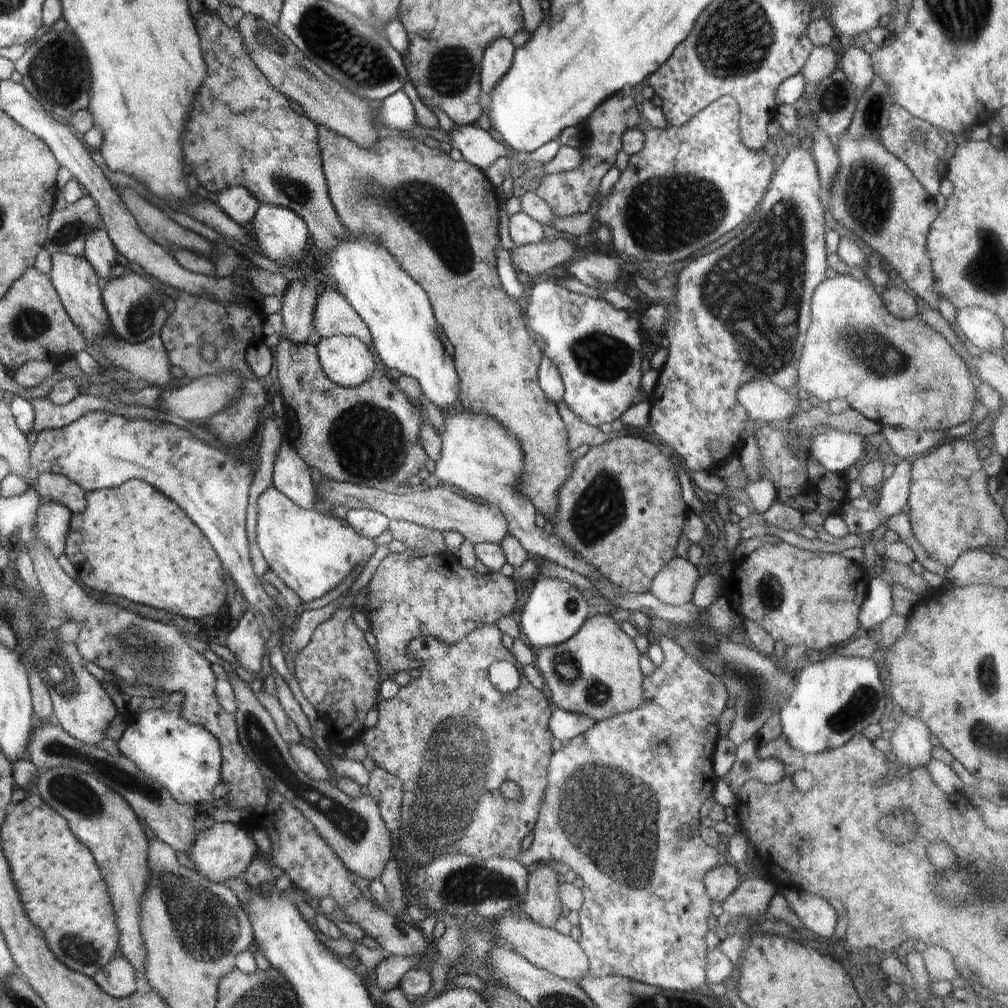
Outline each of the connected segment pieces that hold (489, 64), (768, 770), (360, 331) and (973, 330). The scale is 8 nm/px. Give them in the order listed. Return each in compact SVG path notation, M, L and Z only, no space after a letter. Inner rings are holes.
M507 37L494 40L484 50L481 59L481 90L484 99L511 68L514 52L515 47Z
M753 738L736 748L735 762L724 779L735 796L749 779L776 785L785 775L785 766L781 760L772 757L760 759L756 754L757 745Z
M327 286L326 292L318 298L316 328L322 337L340 334L352 336L373 350L373 339L368 326L334 286Z
M963 307L957 310L957 329L978 351L1002 352L1003 323L996 313L983 307Z

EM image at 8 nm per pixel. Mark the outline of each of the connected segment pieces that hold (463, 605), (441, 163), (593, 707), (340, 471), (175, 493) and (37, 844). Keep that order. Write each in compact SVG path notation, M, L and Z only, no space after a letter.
M446 551L428 557L411 557L406 553L388 554L376 568L371 583L368 584L368 603L361 608L370 622L369 631L376 637L377 662L389 677L394 678L400 671L410 672L418 668L416 662L408 660L406 646L412 638L422 634L432 634L444 642L456 643L467 636L473 629L483 625L495 625L505 615L515 609L517 596L512 578L504 576L500 571L492 571L487 575L478 574L474 568L467 570L459 563L458 558Z
M316 124L316 126L317 146L320 152L328 197L339 219L346 227L346 230L354 235L376 236L381 244L384 244L386 248L390 248L394 258L398 258L400 268L404 272L408 272L408 276L412 276L412 280L416 280L416 284L420 284L420 288L424 288L424 292L428 292L428 300L432 300L432 310L434 310L436 325L444 328L443 338L451 342L454 347L453 364L459 379L458 398L461 400L462 406L466 411L471 411L475 414L482 412L489 415L491 420L498 421L503 428L506 428L520 440L521 448L525 455L525 466L519 489L534 504L535 510L542 512L549 528L550 524L553 524L553 517L557 510L557 492L559 487L568 479L568 476L571 475L574 455L568 451L567 435L560 419L556 402L546 397L538 381L538 370L543 357L542 350L532 340L532 333L526 324L526 317L520 311L516 300L506 294L497 274L496 250L500 248L501 240L500 232L498 231L498 224L500 224L498 194L495 187L489 183L485 174L471 163L464 159L455 162L446 152L439 152L438 149L429 148L422 141L406 140L398 131L383 134L373 148L364 149L356 145L355 142L352 143L348 138L326 129L323 125Z
M592 612L568 641L535 653L534 664L550 690L554 704L560 709L586 715L596 724L640 705L643 678L639 668L641 654L634 640L612 616Z
M284 336L276 350L276 370L286 421L284 441L308 467L321 472L325 480L401 492L401 488L408 485L409 478L425 467L428 456L419 442L420 428L427 420L424 409L412 404L399 391L396 383L386 378L382 372L375 370L369 380L354 387L336 385L322 371L316 347L307 343L294 345Z
M86 412L64 429L44 430L32 437L29 485L44 473L66 476L86 493L120 486L130 478L148 480L154 488L172 498L212 544L216 555L254 612L260 611L266 627L278 644L292 629L287 628L284 608L274 606L258 581L251 564L245 521L253 467L226 450L204 444L194 432L160 420L126 420L110 412Z
M37 792L14 804L7 818L8 824L4 824L4 856L8 856L8 864L12 864L12 876L16 876L20 900L24 900L24 908L28 908L27 916L32 916L33 924L44 928L51 952L68 969L88 977L96 975L118 950L119 926L116 928L110 892L94 856L70 834L66 820L42 800Z

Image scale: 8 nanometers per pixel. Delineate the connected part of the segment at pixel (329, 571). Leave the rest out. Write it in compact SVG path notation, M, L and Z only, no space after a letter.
M274 486L260 494L257 516L256 544L269 570L302 602L309 603L328 594L355 566L364 566L376 550L373 540L359 536L346 519L321 509L308 511L296 507Z

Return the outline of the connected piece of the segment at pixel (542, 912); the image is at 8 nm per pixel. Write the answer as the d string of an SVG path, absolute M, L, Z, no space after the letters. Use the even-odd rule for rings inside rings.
M548 863L529 868L527 896L522 905L523 912L533 923L554 928L555 922L565 915L566 906L559 896L559 867Z

